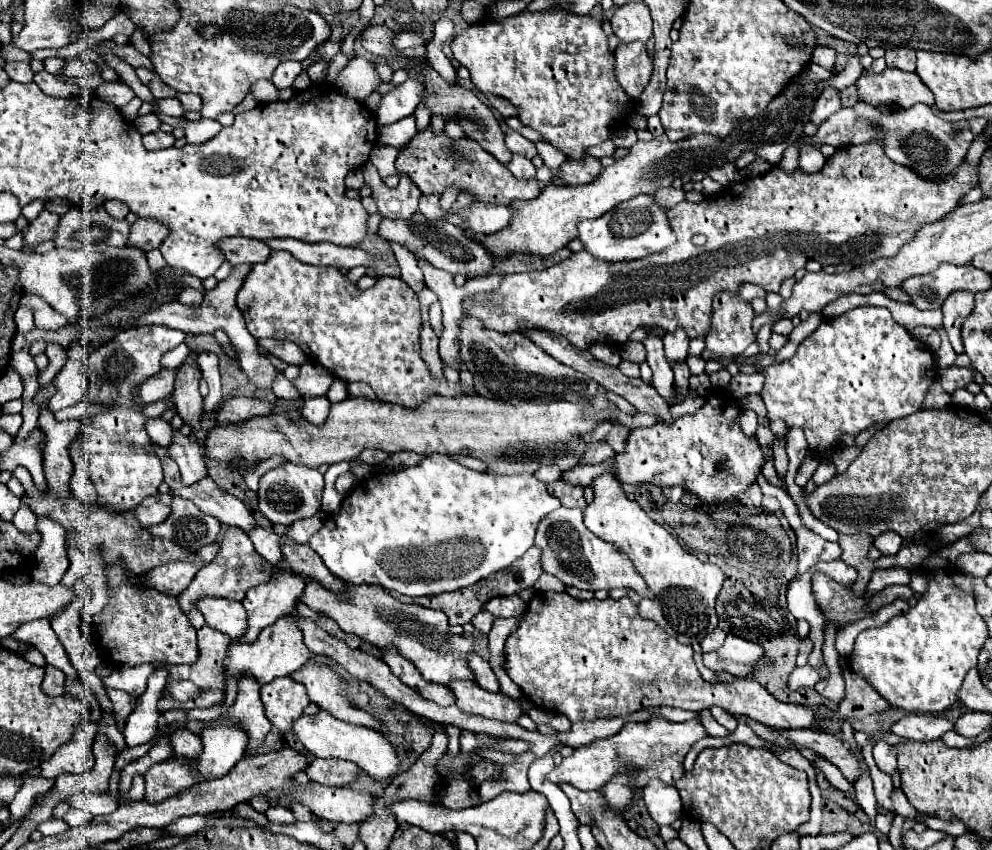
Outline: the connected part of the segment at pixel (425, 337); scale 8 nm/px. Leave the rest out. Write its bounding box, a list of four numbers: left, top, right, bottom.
[421,307,443,378]

